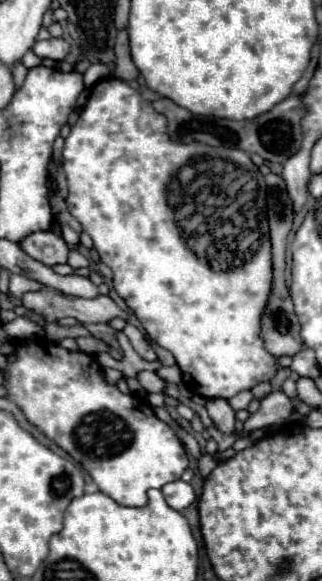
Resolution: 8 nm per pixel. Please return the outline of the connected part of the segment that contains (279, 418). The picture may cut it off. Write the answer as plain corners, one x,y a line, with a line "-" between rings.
282,391
270,393
260,403
260,409
254,415
250,415
250,419
244,423
244,431
240,433
240,437
248,437
254,431
270,427
270,425
282,425
288,421
292,411
294,411
294,407
292,407
290,399
286,395
282,395

